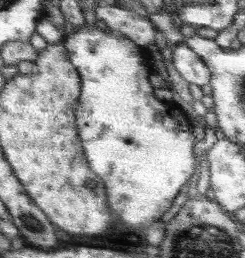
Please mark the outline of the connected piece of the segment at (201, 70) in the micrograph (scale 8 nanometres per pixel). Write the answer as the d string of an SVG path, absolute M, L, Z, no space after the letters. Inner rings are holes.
M183 42L176 45L171 52L172 65L186 82L200 87L209 84L210 76L212 76L211 68L208 68L204 60L190 46Z

